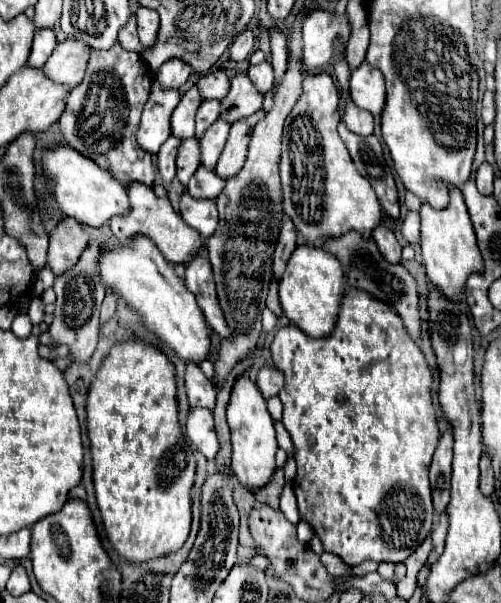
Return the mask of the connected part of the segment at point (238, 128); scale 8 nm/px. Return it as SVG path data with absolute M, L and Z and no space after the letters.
M262 111L232 123L228 141L224 145L220 161L216 165L216 171L218 171L220 177L228 179L234 173L238 173L238 169L242 169L242 165L246 161L246 149L248 149L248 143L250 143L250 133L260 119L262 119Z

